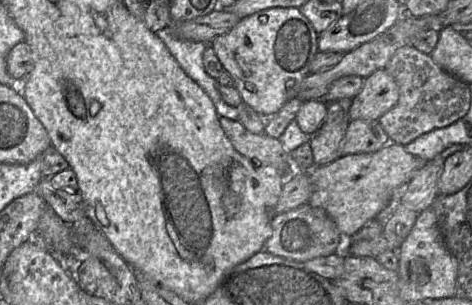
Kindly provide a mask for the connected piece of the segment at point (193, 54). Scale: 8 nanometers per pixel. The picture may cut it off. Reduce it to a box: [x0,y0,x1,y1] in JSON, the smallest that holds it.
[156,26,238,120]

